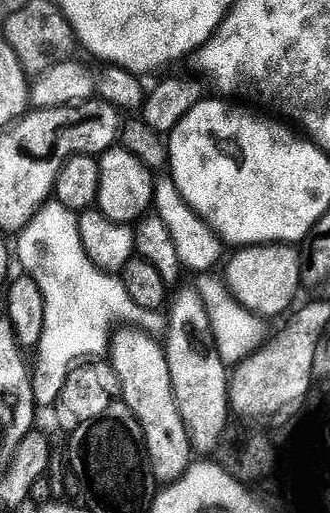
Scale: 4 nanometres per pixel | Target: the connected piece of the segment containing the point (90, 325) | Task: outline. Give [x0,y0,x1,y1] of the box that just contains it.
[17,201,148,406]

